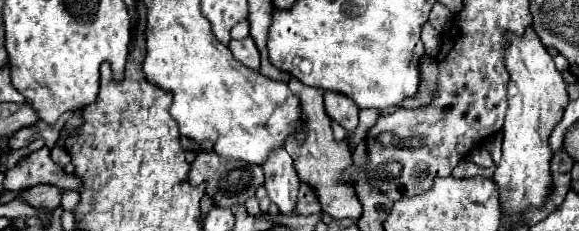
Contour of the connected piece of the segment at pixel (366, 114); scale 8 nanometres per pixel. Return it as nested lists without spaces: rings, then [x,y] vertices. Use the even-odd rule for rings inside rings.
[[[362,109],[360,111],[360,129],[356,129],[356,137],[352,137],[352,141],[348,141],[350,149],[354,149],[354,145],[360,143],[360,139],[364,139],[366,131],[376,123],[380,111],[378,109]]]

